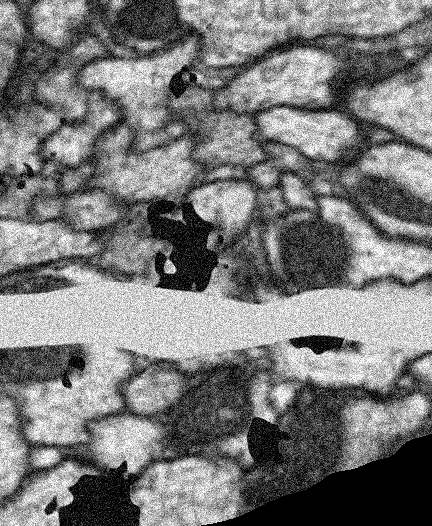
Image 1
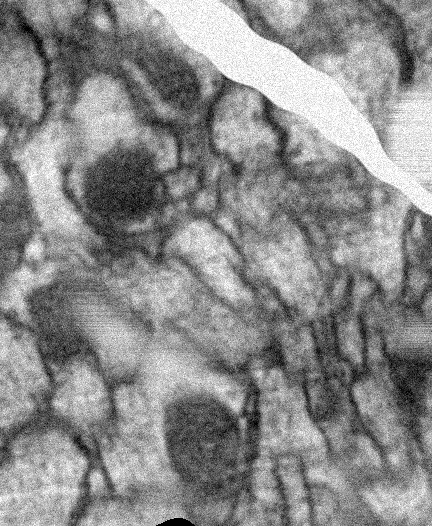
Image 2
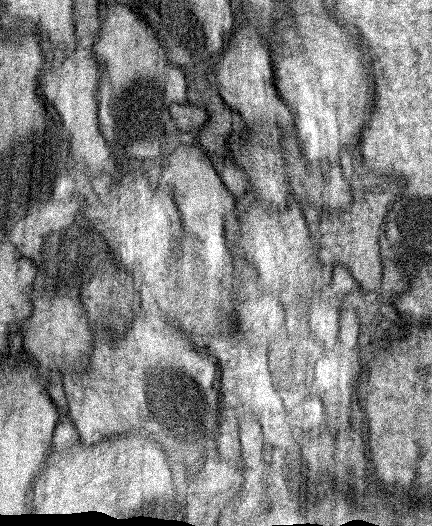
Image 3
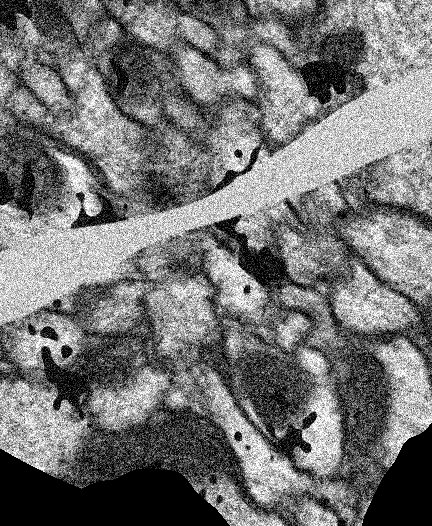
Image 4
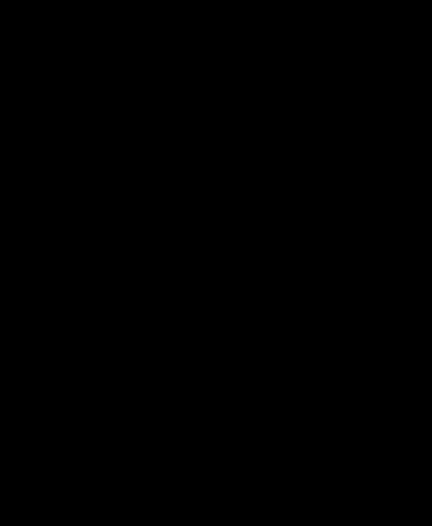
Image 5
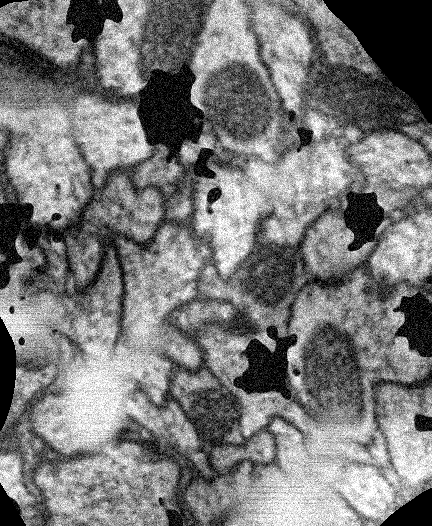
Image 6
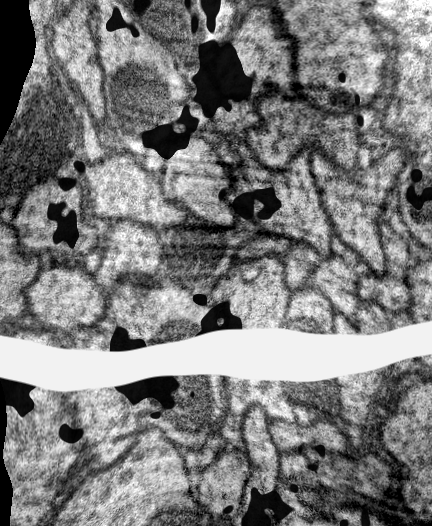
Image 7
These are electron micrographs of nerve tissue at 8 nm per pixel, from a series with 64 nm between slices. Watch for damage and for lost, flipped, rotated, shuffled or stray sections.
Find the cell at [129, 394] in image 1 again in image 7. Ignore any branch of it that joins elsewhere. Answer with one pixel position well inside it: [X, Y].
[128, 247]

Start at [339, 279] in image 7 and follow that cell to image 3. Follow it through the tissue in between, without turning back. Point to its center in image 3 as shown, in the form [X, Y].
[322, 313]

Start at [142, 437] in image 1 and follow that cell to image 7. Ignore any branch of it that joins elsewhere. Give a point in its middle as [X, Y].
[64, 296]

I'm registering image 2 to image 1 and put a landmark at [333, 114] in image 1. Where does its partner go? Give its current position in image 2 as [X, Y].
[260, 101]

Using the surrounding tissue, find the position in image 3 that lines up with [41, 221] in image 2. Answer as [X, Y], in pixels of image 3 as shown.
[75, 164]

